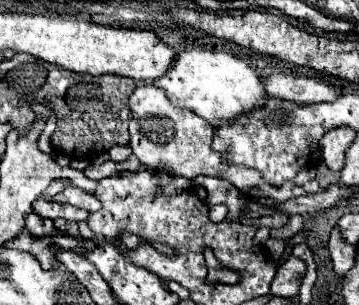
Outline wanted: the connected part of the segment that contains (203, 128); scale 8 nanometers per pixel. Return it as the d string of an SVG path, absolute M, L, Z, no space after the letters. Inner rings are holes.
M141 84L137 90L129 96L129 108L133 114L131 120L131 142L129 146L133 148L133 154L149 168L159 170L159 172L171 172L173 176L183 176L187 180L195 180L197 176L221 176L225 180L231 180L243 194L249 194L253 188L261 190L261 196L271 196L279 202L289 200L291 196L301 196L301 194L313 194L321 192L321 186L313 180L305 186L297 184L283 184L281 188L275 188L261 180L259 172L243 166L225 166L221 162L221 156L211 150L211 140L213 140L213 126L207 124L207 120L195 116L191 110L177 108L169 104L165 92L161 88L155 88L151 84Z

